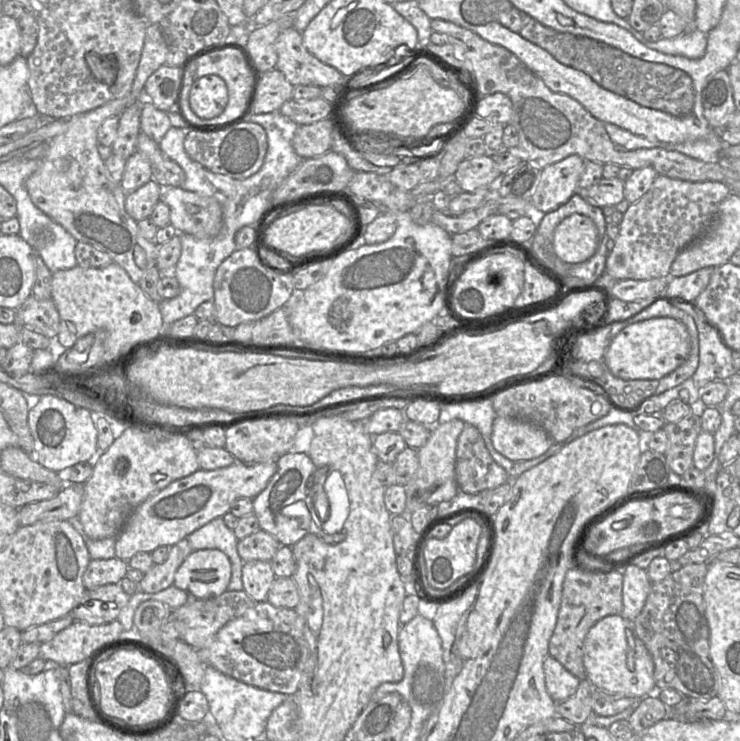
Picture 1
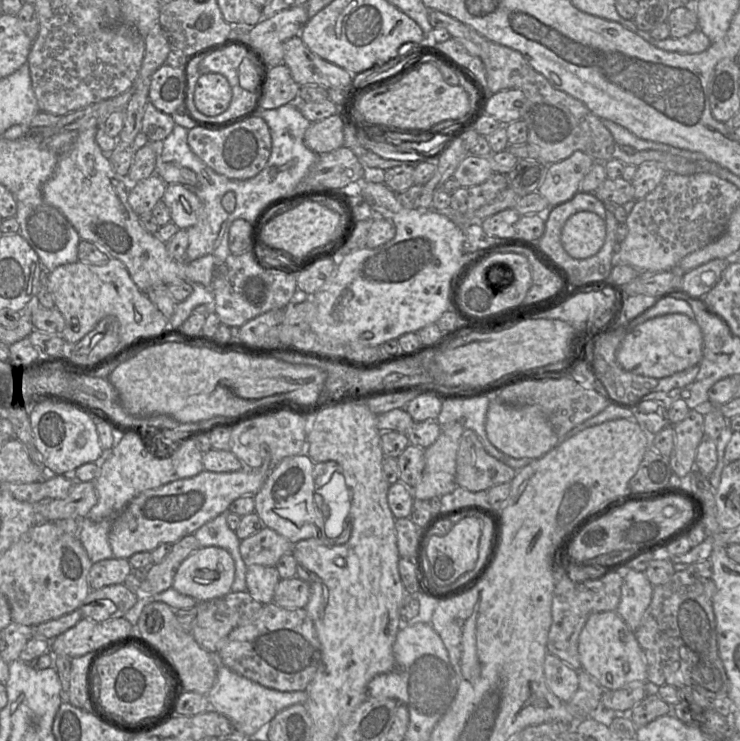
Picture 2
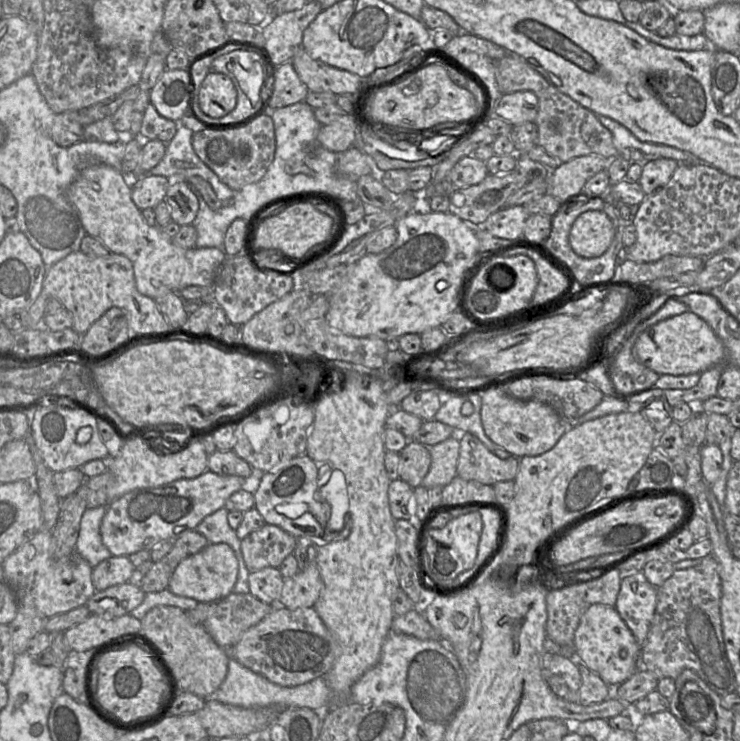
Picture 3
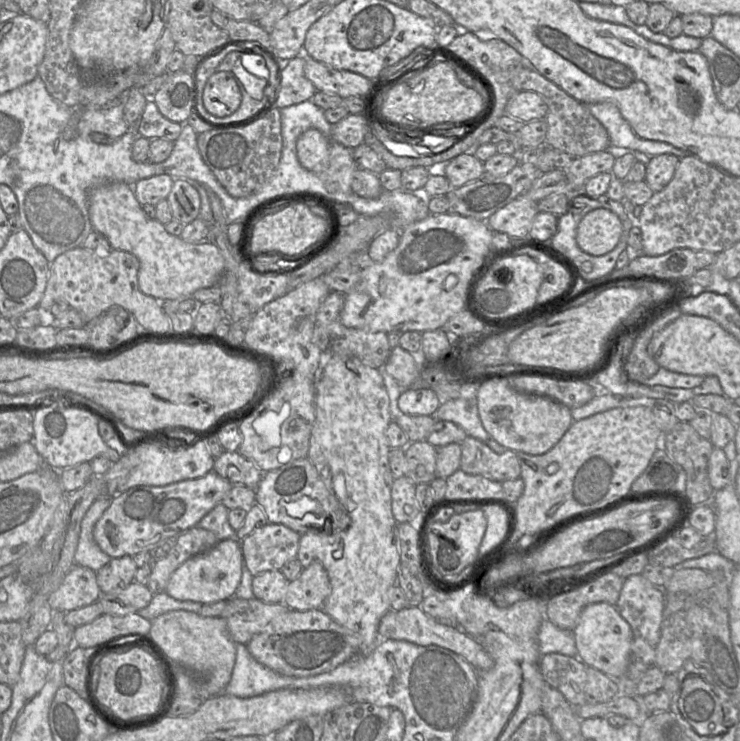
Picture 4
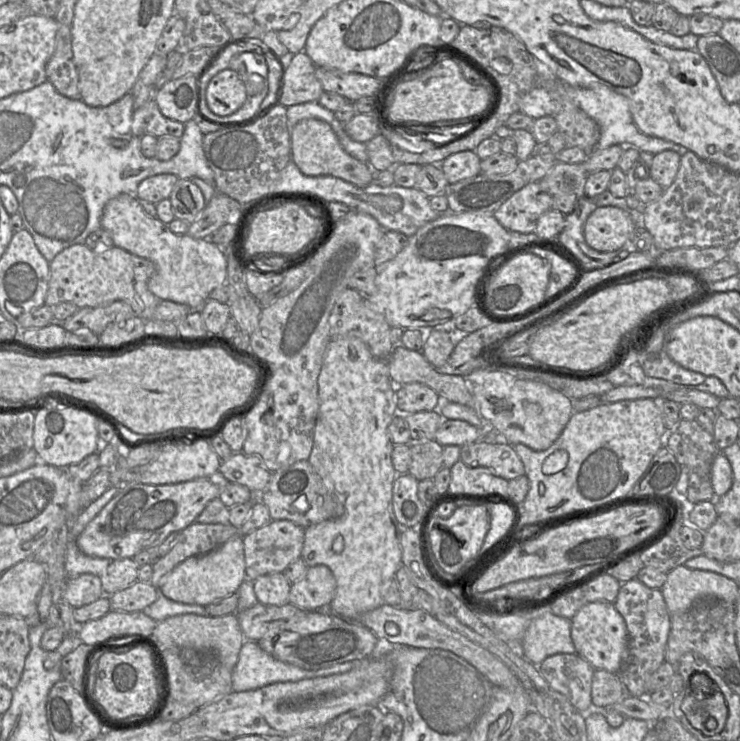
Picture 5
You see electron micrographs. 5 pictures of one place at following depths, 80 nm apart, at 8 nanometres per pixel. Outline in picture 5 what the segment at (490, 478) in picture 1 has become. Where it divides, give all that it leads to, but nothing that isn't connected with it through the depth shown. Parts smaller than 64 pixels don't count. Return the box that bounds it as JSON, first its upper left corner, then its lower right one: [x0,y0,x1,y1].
[460,441,525,480]

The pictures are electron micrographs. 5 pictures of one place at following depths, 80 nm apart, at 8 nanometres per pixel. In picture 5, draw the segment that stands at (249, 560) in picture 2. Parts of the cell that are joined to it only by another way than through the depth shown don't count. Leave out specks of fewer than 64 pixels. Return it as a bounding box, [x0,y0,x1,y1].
[243,520,305,581]

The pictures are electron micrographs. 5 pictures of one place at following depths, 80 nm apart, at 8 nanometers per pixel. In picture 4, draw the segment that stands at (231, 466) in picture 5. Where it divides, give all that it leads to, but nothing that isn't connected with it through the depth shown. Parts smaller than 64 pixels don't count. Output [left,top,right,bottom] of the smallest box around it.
[213,451,263,489]

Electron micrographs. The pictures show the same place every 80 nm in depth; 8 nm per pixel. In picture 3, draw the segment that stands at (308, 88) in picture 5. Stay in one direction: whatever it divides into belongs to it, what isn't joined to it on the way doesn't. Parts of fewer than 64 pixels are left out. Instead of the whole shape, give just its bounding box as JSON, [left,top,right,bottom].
[266,61,308,109]

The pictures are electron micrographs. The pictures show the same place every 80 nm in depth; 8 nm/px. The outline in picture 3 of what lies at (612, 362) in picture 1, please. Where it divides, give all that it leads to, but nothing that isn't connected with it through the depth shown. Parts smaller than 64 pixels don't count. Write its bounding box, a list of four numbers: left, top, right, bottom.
[632,312,724,375]

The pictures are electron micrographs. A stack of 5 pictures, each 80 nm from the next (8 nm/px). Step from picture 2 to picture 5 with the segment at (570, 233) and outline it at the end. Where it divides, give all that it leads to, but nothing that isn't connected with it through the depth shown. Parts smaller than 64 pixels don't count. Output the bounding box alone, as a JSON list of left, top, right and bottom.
[583,206,635,252]

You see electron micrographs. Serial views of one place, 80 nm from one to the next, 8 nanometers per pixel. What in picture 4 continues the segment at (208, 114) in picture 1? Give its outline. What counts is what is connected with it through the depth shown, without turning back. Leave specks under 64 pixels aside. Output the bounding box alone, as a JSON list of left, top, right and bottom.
[203,71,242,117]

